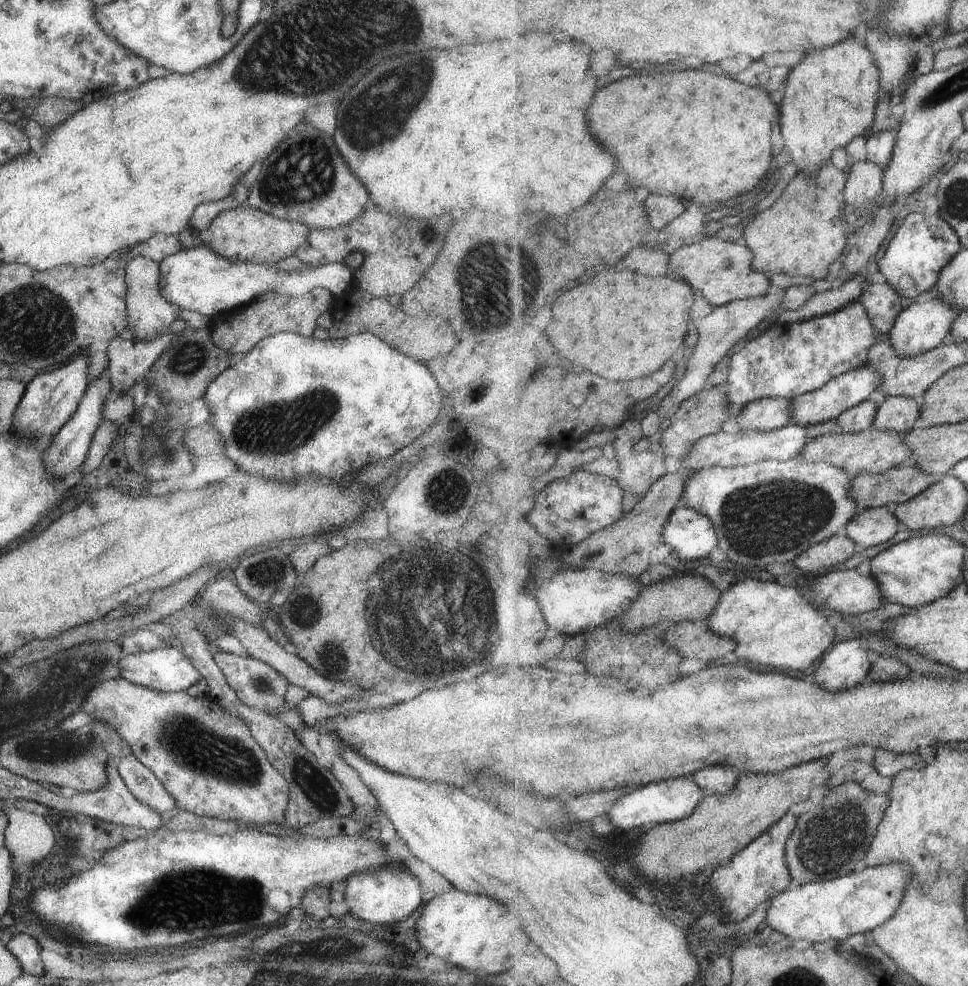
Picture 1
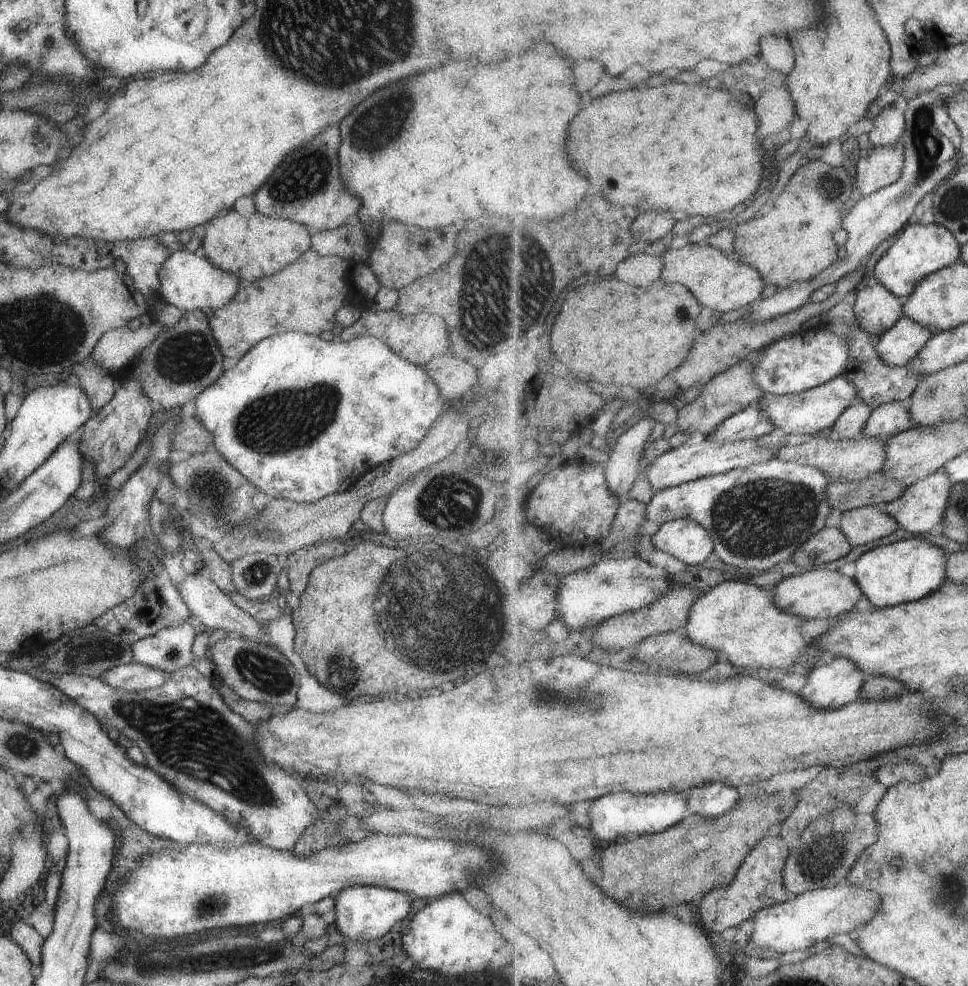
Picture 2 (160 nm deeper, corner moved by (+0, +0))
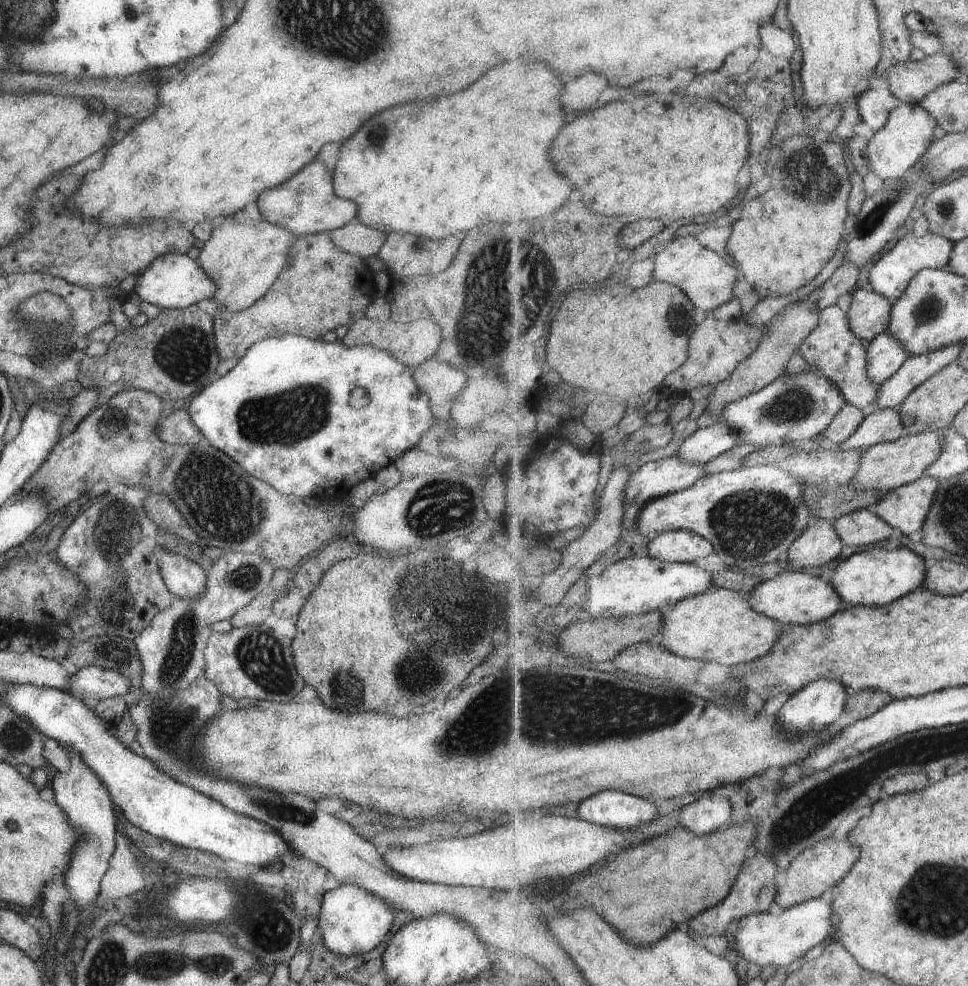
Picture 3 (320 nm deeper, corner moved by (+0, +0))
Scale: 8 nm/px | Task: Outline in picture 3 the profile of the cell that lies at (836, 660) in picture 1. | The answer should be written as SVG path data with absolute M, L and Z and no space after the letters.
M821 679L806 686L802 691L795 693L784 702L776 718L788 731L789 735L806 735L825 731L829 724L837 722L843 714L848 699L849 690L845 690L836 679Z

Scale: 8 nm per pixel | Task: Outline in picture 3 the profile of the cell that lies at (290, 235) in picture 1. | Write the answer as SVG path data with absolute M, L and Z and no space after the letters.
M232 217L216 221L212 233L200 248L196 263L215 283L215 290L209 300L228 311L240 311L251 306L277 278L285 264L286 254L292 242L297 239L292 232L268 223L265 219L249 223L238 222Z

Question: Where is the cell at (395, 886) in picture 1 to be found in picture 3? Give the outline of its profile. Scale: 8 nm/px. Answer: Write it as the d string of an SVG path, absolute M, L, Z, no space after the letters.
M339 885L334 889L324 891L321 894L320 904L316 920L316 928L319 928L320 940L330 953L337 956L358 955L370 951L383 937L385 937L393 920L395 909L385 904L381 899L373 896L366 890L361 890L356 886Z

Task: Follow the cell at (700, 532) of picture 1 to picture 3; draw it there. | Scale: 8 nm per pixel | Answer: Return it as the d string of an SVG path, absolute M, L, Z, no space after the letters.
M683 529L657 535L649 540L647 549L649 556L670 563L697 562L716 552L709 539Z

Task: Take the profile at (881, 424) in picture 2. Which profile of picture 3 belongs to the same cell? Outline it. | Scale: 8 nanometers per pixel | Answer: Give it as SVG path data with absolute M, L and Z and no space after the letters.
M885 409L867 413L863 424L857 432L838 445L840 451L863 451L879 443L888 443L906 437L906 431L900 412L893 409Z

